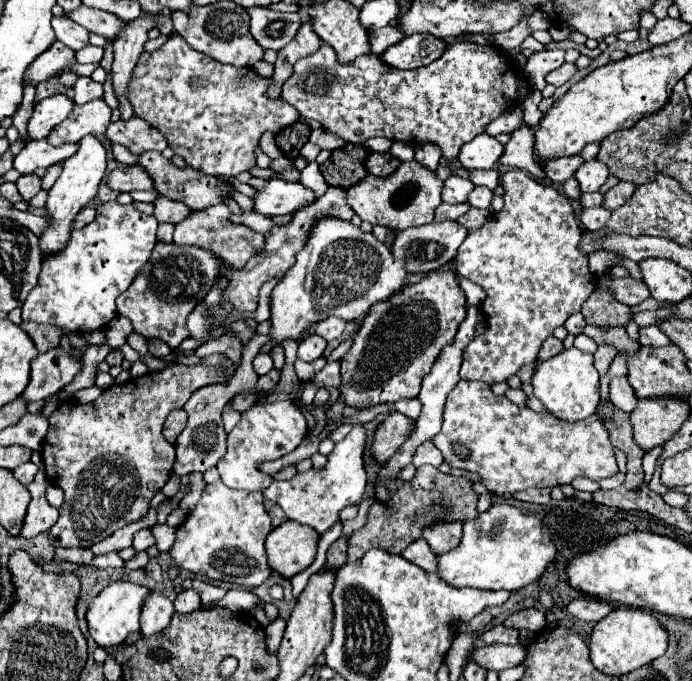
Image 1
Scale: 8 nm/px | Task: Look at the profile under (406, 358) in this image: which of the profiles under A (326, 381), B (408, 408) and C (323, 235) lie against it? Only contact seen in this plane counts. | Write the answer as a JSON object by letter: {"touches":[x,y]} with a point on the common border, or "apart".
{"A":{"touches":[340,374]},"B":{"touches":[403,398]},"C":{"touches":[383,302]}}

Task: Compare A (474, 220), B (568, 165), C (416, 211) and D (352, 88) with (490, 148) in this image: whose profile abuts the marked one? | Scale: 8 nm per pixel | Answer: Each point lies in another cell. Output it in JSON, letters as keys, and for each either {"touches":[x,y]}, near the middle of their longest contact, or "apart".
{"A":"apart","B":"apart","C":"apart","D":{"touches":[465,143]}}

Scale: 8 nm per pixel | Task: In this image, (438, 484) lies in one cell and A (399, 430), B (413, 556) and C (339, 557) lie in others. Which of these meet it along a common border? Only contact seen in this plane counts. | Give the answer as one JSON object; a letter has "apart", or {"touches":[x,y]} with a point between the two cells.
{"A":"apart","B":{"touches":[409,543]},"C":{"touches":[346,550]}}

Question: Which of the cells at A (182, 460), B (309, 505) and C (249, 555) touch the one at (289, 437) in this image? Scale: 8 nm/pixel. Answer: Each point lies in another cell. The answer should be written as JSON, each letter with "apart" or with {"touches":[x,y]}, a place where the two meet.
{"A":{"touches":[225,451]},"B":{"touches":[268,486]},"C":{"touches":[238,488]}}

